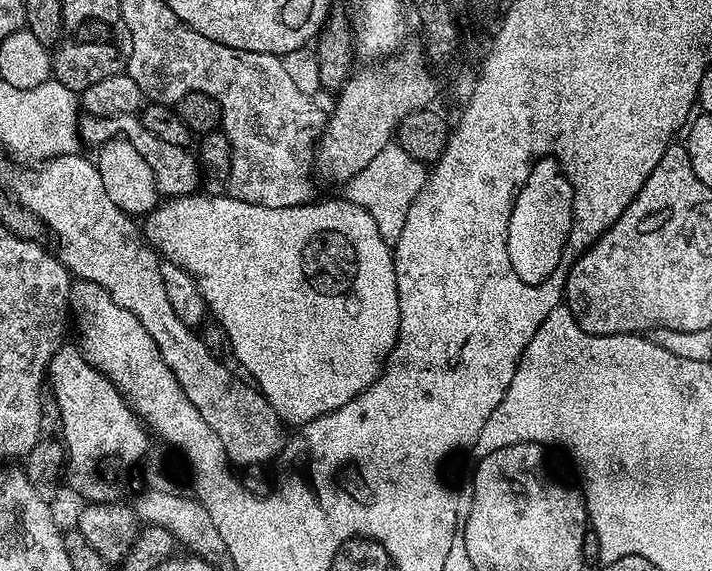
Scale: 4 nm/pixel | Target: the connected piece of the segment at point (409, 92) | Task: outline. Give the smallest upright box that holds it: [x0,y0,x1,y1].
[314,55,435,185]

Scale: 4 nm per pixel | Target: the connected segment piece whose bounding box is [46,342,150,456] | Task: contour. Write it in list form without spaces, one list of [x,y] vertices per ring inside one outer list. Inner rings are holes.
[[[75,343],[61,344],[59,350],[52,355],[46,380],[62,412],[62,440],[66,445],[66,452],[76,452],[76,456],[84,456],[84,452],[92,452],[92,448],[96,448],[96,452],[104,452],[104,448],[140,448],[140,444],[150,444],[149,433],[140,417],[129,408],[120,391],[88,361]]]

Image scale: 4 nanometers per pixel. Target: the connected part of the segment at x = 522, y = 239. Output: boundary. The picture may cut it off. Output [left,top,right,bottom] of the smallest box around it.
[510,157,576,244]

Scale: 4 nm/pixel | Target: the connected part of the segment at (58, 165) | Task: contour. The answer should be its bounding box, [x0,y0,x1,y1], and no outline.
[8,155,286,466]

